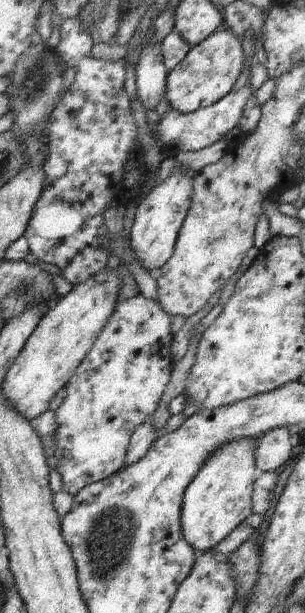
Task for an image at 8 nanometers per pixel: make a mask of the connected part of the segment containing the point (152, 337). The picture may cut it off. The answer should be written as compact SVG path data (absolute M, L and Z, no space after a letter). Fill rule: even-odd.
M146 295L120 301L96 345L65 388L66 397L55 410L57 459L63 488L74 496L122 470L132 436L152 415L172 378L172 315Z

